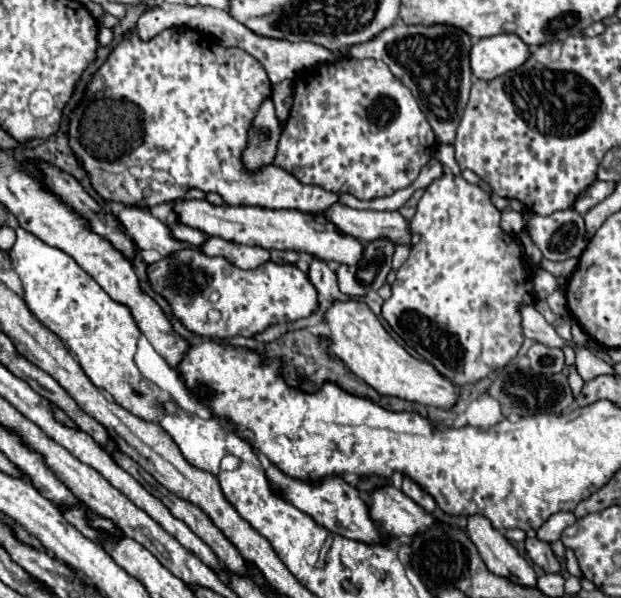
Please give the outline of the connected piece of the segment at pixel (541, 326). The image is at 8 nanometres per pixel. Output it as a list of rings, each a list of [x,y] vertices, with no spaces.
[[[523,304],[523,308],[519,308],[521,320],[523,320],[523,334],[525,338],[533,338],[541,344],[547,344],[551,348],[563,348],[567,342],[555,332],[555,328],[551,324],[545,322],[545,318],[535,310],[535,306]]]

